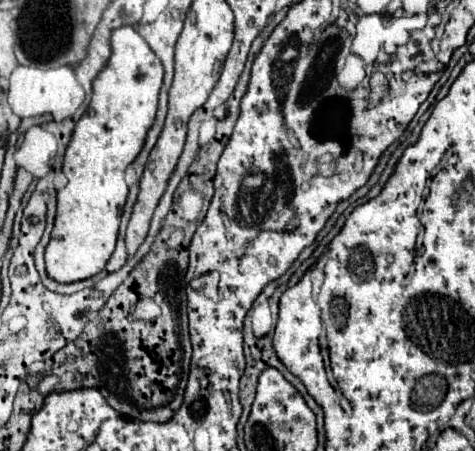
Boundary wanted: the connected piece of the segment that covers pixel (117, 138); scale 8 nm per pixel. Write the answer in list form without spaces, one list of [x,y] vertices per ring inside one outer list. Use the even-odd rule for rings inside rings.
[[[120,26],[112,30],[110,36],[112,54],[104,68],[92,82],[92,100],[86,114],[76,122],[72,132],[70,144],[66,148],[62,172],[68,178],[68,184],[58,190],[58,210],[56,210],[56,224],[46,246],[46,272],[56,282],[78,282],[90,276],[96,276],[108,262],[114,252],[118,226],[120,226],[120,212],[124,208],[128,186],[124,182],[124,170],[128,164],[138,156],[146,134],[154,122],[156,106],[158,106],[158,92],[164,78],[164,68],[158,56],[150,50],[144,38],[132,26]]]

